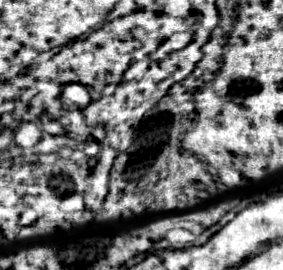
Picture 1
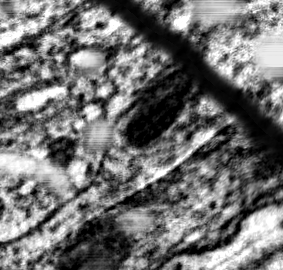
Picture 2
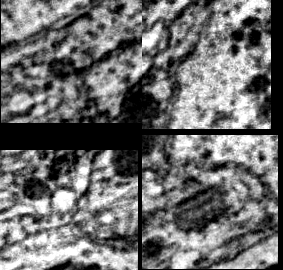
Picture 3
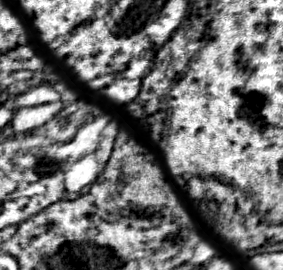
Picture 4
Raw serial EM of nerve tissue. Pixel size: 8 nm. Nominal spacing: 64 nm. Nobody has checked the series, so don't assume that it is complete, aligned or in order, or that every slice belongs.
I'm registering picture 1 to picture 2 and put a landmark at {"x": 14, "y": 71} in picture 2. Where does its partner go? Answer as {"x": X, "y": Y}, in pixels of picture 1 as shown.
{"x": 5, "y": 102}

